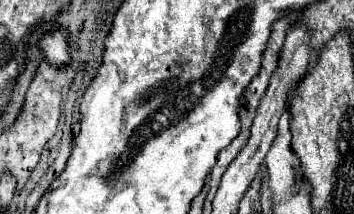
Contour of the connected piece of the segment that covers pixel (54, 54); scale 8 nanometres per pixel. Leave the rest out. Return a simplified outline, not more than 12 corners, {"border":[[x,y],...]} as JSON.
{"border":[[64,29],[40,39],[50,65],[64,67],[70,61]]}

